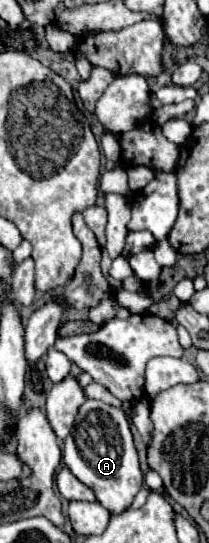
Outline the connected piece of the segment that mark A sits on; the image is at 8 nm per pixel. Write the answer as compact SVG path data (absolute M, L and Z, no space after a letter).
M87 399L77 413L75 427L63 445L63 461L69 471L93 489L97 501L111 513L125 511L143 485L139 457L129 429L127 415L103 401Z

